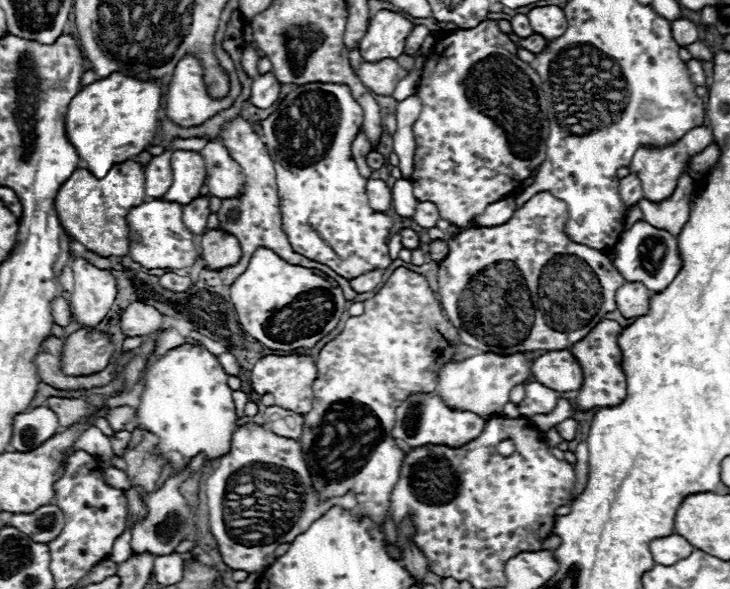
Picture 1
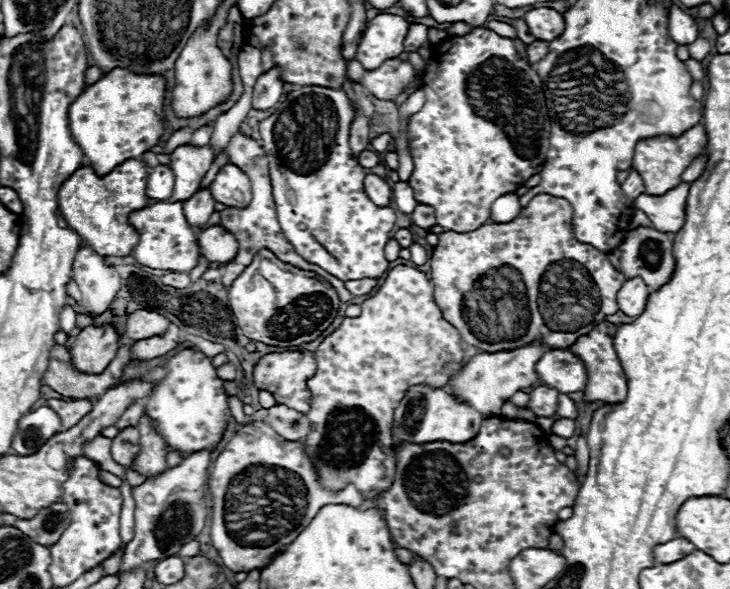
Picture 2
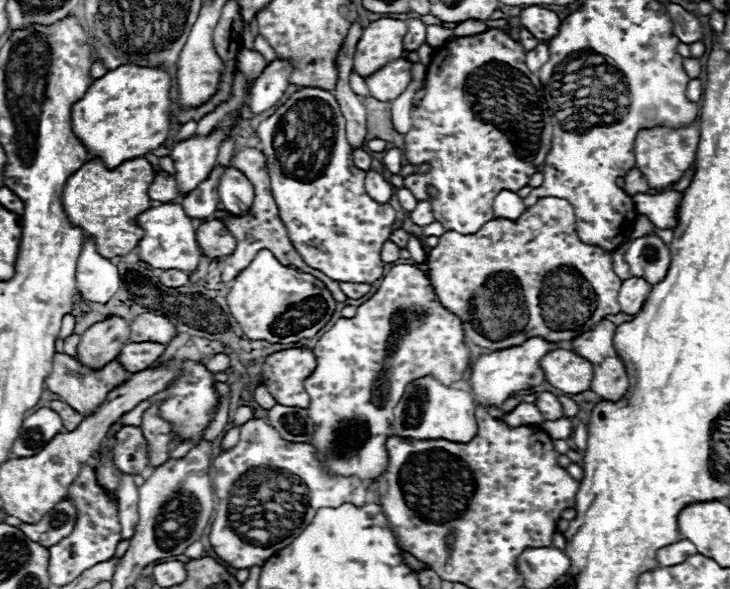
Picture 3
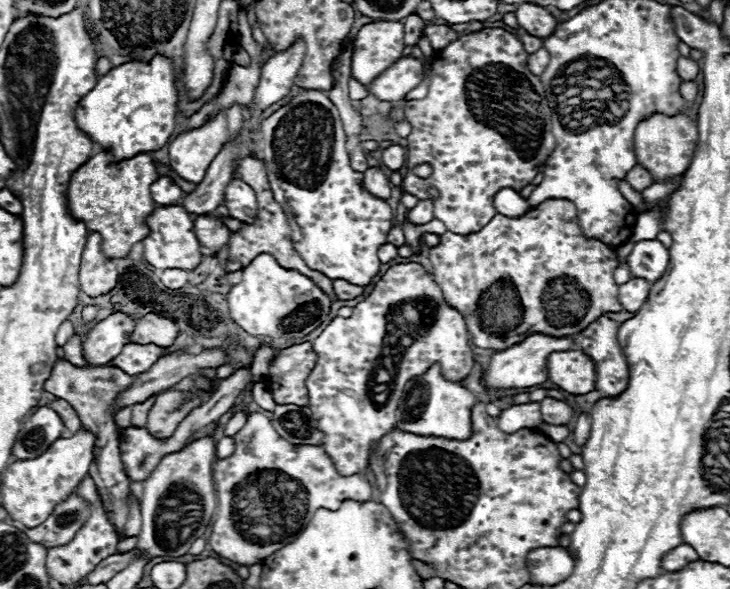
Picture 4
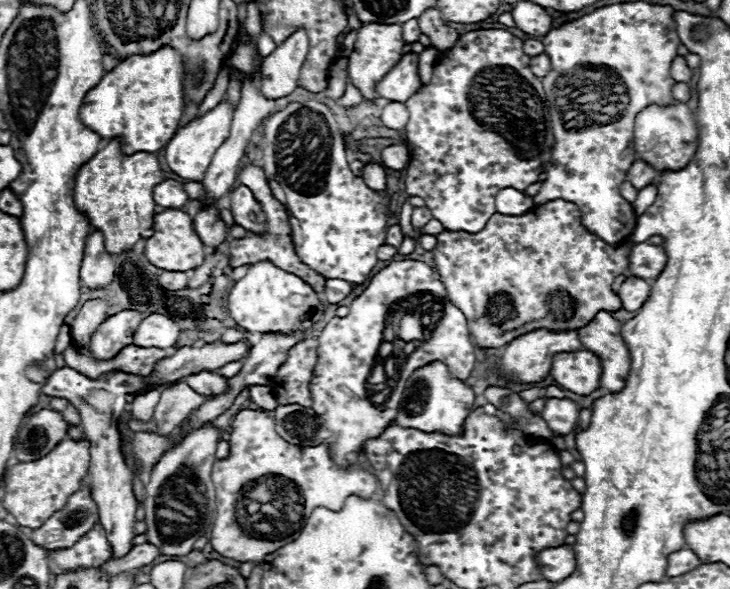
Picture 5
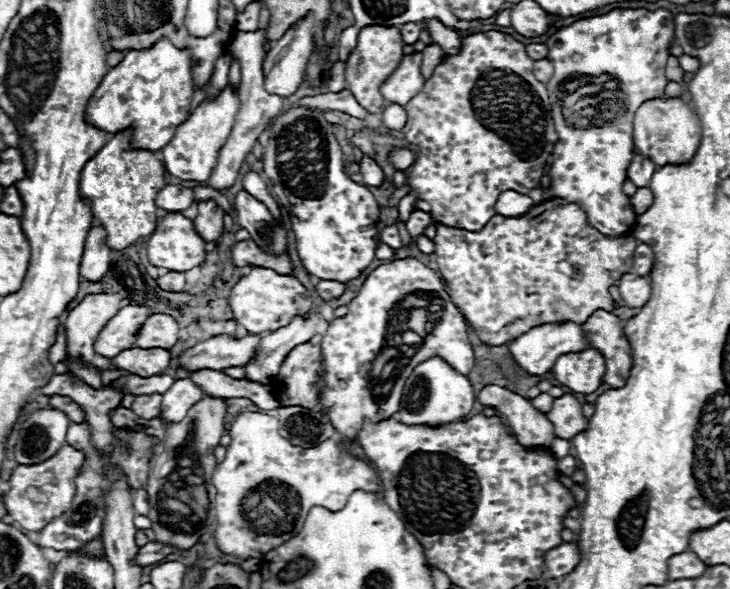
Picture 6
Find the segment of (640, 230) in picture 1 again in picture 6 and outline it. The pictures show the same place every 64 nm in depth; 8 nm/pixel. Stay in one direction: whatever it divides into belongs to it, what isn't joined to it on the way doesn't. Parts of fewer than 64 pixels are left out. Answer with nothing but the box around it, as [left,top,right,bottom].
[632,244,654,276]

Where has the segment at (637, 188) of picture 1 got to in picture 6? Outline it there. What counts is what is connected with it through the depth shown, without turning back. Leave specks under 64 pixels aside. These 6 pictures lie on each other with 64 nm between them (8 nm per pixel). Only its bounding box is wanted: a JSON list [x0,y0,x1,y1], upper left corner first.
[628,154,656,188]

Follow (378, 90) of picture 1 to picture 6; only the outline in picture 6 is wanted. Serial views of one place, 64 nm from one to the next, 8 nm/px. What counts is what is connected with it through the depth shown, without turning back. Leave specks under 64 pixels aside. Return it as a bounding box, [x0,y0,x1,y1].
[380,52,426,106]

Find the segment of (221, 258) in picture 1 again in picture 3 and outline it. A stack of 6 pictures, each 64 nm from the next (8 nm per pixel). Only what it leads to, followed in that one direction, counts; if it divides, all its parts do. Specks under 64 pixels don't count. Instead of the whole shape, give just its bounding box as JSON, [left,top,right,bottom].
[196,220,236,258]

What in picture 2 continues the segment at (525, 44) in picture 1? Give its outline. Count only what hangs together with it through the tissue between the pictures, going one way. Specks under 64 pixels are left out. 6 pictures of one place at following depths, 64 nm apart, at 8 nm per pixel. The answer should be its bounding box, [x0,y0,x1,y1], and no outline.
[526,40,548,64]

